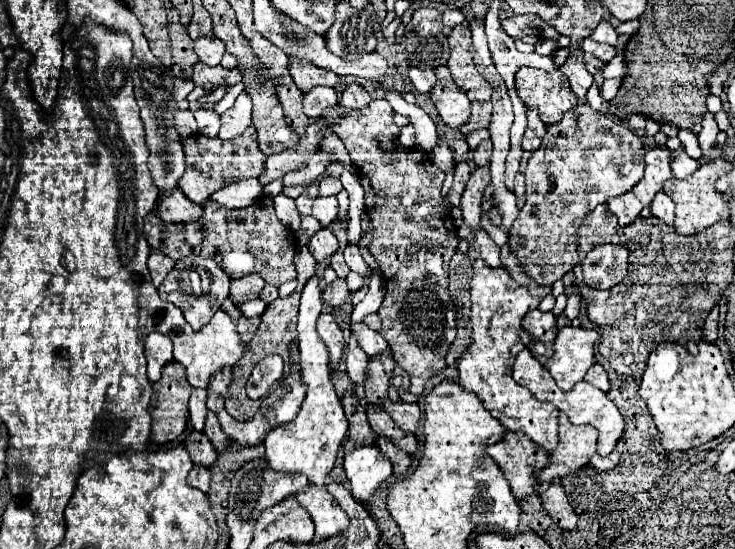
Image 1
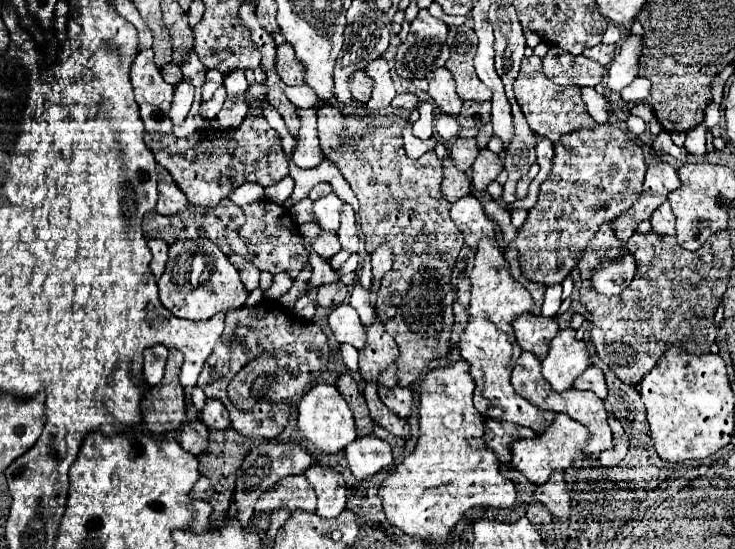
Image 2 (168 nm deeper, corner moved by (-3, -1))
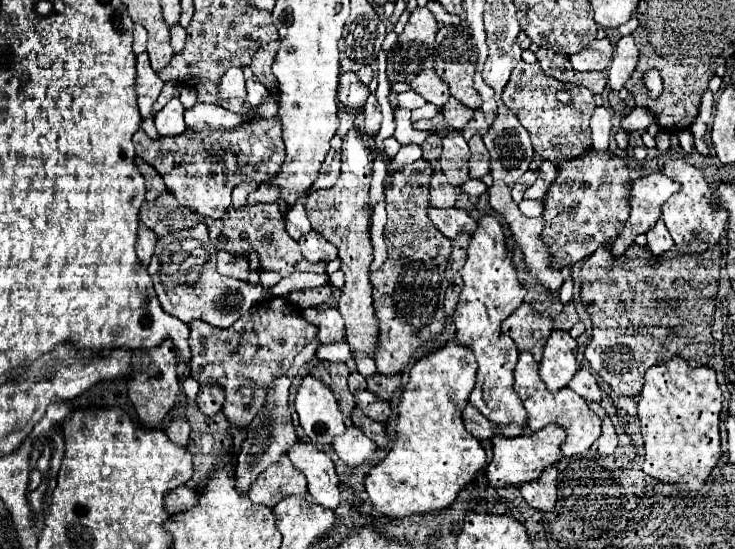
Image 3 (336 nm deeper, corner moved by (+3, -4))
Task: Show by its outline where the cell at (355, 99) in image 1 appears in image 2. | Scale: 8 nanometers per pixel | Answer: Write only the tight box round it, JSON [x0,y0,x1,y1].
[349,70,373,104]

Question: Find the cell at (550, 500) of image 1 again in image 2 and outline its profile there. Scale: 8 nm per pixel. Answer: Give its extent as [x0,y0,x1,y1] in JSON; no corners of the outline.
[535,473,569,519]

